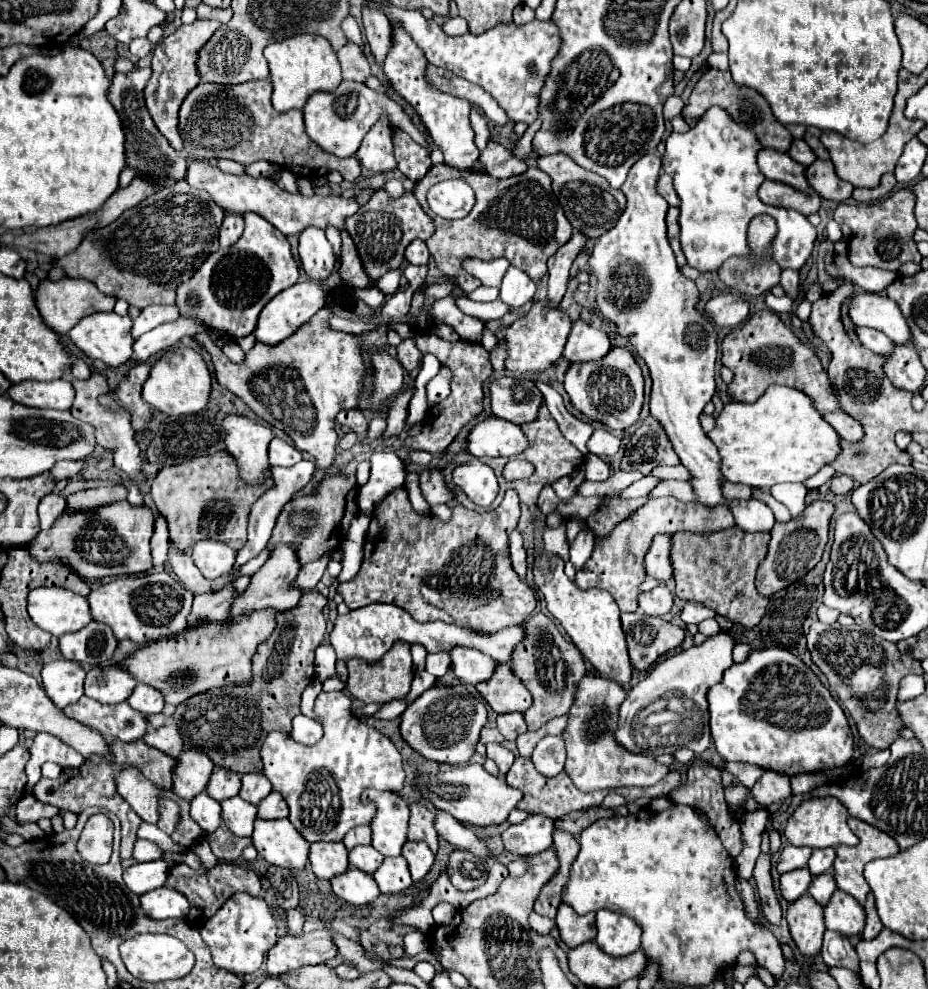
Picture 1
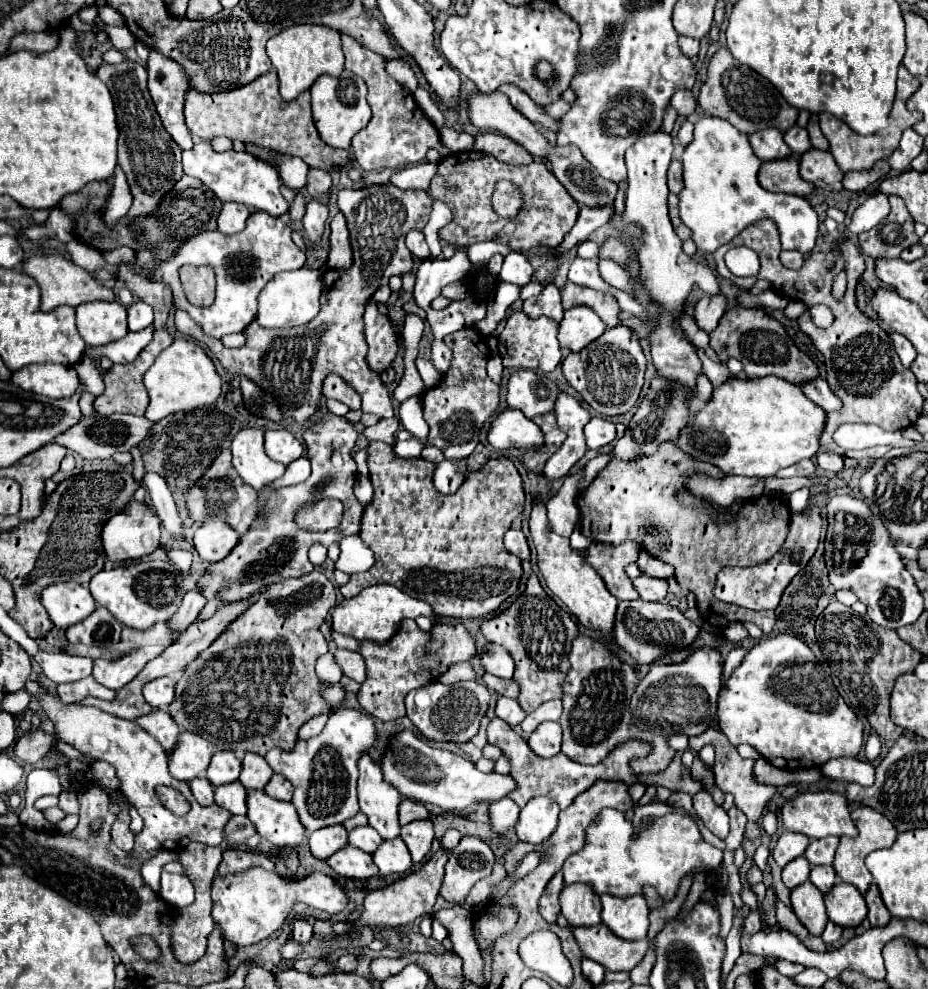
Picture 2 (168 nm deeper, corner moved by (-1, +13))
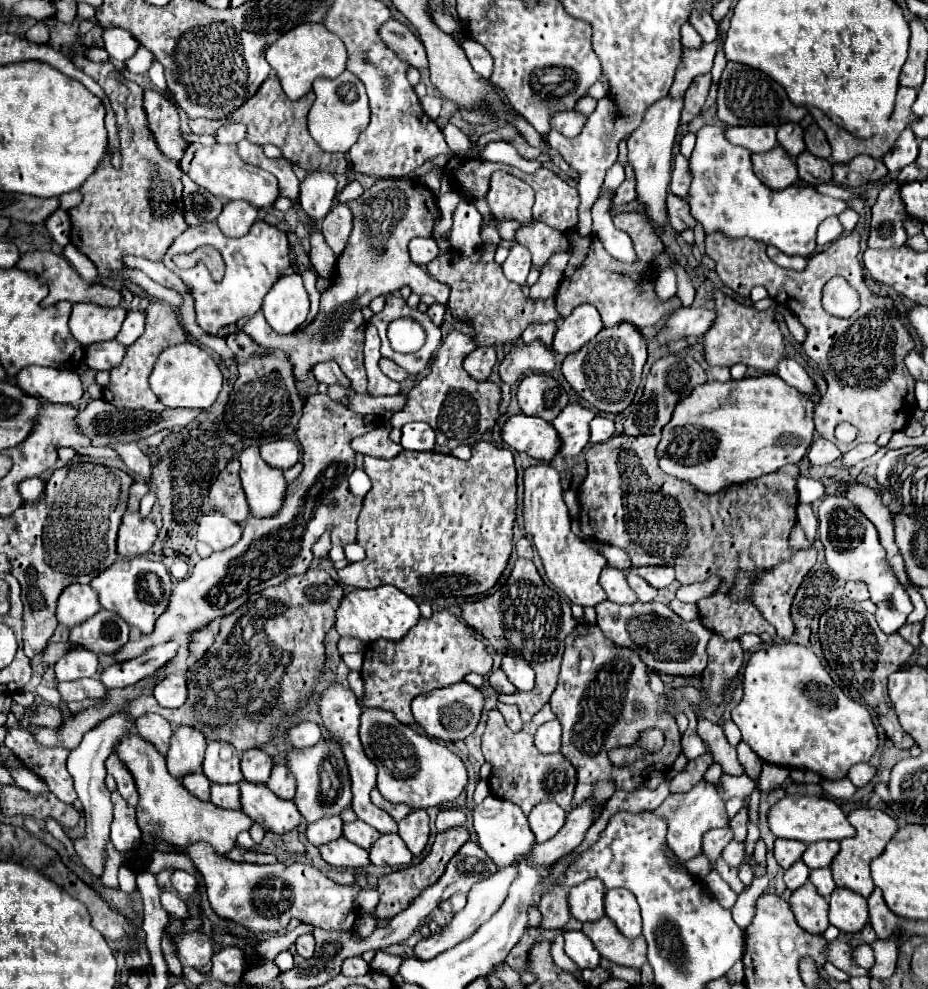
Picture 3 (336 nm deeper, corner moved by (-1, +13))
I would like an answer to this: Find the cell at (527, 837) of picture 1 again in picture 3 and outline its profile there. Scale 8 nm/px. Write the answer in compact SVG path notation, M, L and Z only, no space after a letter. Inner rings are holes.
M541 802L529 814L529 826L537 842L551 840L565 824L565 810L555 802Z

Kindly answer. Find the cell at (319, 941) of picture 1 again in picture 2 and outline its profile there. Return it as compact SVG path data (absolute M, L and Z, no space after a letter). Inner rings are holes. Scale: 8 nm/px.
M289 940L279 948L279 954L281 954L281 960L295 960L299 954L303 954L303 946Z

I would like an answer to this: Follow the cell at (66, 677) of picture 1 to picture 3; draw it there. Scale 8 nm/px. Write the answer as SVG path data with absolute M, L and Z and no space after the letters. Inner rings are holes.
M73 644L57 662L55 662L57 680L77 680L77 678L93 678L97 676L97 654Z

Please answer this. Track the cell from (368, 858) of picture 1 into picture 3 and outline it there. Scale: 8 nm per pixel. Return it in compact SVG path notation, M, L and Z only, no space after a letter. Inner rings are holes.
M355 820L355 822L349 822L343 826L343 836L351 842L355 842L357 846L369 850L373 846L373 842L381 836L375 828L371 828L369 824L361 822L361 820Z

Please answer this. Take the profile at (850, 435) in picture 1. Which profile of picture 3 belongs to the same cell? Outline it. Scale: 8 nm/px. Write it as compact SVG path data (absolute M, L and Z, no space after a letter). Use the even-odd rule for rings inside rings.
M783 358L779 364L777 364L777 374L779 378L783 378L787 384L791 384L793 388L797 388L801 394L807 394L807 396L813 396L817 394L815 392L815 382L807 376L807 372L793 360L793 358Z

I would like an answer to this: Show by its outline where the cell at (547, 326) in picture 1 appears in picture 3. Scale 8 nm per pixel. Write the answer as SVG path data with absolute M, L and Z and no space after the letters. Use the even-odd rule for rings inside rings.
M539 342L513 346L509 356L505 356L505 360L499 366L499 378L501 382L511 386L521 378L521 374L527 368L537 368L539 372L551 372L555 368L555 356L551 348Z

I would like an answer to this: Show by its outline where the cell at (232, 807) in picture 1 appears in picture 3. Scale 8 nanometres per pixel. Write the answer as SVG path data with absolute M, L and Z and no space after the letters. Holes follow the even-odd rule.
M213 784L211 786L211 802L219 808L239 810L239 784Z

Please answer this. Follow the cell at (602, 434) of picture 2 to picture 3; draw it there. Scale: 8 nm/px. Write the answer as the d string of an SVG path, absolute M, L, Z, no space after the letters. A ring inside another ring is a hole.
M595 416L591 420L591 442L597 444L597 442L605 442L613 436L615 432L615 426L613 426L613 420L611 418L603 418L603 416Z

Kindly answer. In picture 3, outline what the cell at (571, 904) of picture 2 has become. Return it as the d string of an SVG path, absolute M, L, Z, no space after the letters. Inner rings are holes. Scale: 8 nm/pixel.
M589 878L581 882L569 894L571 914L581 922L599 920L605 914L603 896L605 896L605 886L599 878Z

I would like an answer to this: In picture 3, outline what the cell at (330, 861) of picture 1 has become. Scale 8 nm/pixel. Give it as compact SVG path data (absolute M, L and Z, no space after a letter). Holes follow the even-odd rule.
M327 816L307 826L307 838L311 844L321 846L321 844L337 840L341 836L341 828L343 828L343 822L339 816Z

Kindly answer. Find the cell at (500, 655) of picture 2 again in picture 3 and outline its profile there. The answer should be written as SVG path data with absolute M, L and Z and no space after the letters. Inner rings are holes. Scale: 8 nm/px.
M505 656L501 668L507 674L507 678L517 686L517 690L529 690L535 686L535 670L523 658Z

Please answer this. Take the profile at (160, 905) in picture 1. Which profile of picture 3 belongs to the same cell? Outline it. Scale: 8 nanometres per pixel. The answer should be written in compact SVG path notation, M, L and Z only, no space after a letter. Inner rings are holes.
M175 870L171 882L173 882L173 888L179 892L181 898L187 898L189 894L193 894L197 890L195 876L189 874L189 872L185 872L185 870Z

